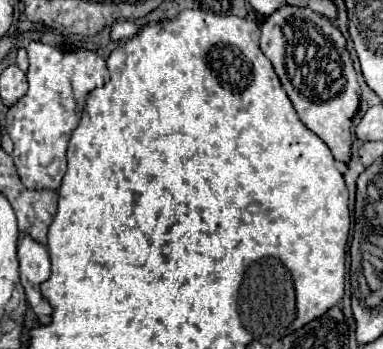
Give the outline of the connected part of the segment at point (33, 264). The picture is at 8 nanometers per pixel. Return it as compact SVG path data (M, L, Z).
M28 233L18 235L18 261L20 261L20 281L26 291L26 299L30 301L40 323L50 321L52 307L40 295L40 283L50 277L50 257L48 249L34 241Z

